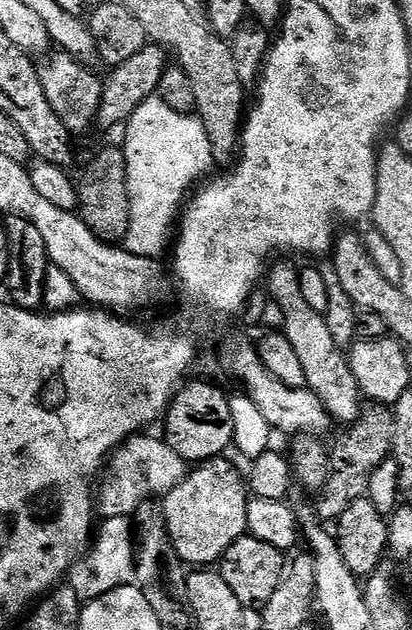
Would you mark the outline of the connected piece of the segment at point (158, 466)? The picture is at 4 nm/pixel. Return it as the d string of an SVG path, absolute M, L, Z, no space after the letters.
M150 435L129 437L110 454L108 472L101 478L96 489L96 509L103 518L133 518L135 511L144 502L165 498L172 491L172 487L185 479L188 472L186 460L176 455L176 451L172 451L172 447L168 447L168 443L161 436L146 436Z

